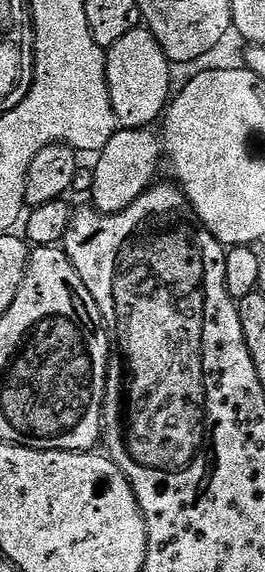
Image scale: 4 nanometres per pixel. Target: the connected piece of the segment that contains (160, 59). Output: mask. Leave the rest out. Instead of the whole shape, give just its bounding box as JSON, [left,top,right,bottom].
[106,25,173,129]

